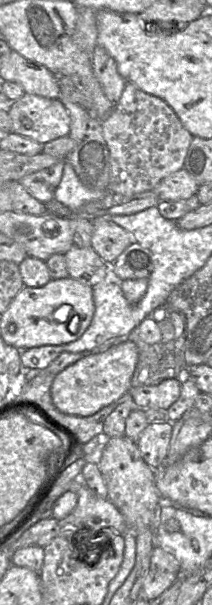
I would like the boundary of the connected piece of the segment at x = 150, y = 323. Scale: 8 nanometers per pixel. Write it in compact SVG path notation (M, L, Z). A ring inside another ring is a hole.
M167 305L163 311L164 319L160 323L148 315L128 335L128 341L134 342L138 349L138 362L131 379L132 387L158 385L166 379L182 379L184 376L187 368L184 356L185 316Z

